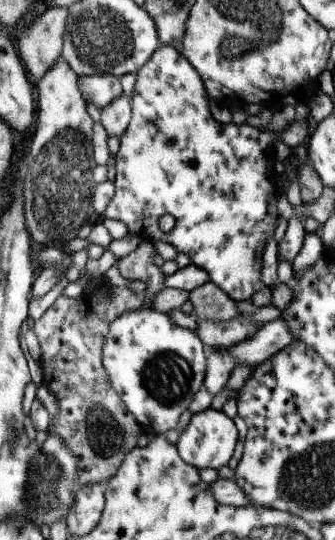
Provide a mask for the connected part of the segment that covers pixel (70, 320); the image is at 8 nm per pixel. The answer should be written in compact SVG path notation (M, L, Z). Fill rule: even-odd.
M143 240L134 251L117 259L121 276L142 280L147 284L144 292L136 294L128 288L108 285L102 288L103 294L96 292L94 286L74 298L64 298L60 293L31 329L40 348L43 383L56 399L56 413L49 415L46 431L55 433L76 458L80 486L106 483L116 473L124 454L136 447L136 436L143 430L112 390L101 364L101 347L112 320L128 310L152 308L148 297L165 288L164 275L152 261L154 252L152 244Z

